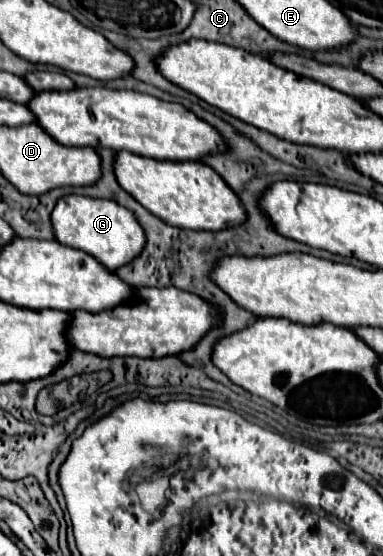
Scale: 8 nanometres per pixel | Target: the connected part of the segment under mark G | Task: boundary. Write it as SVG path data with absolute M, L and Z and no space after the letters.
M67 194L61 200L57 200L51 212L51 224L55 240L59 244L93 254L107 270L117 270L129 264L143 250L145 244L143 228L135 220L133 212L129 212L127 208L119 206L113 200L97 200L97 198Z

